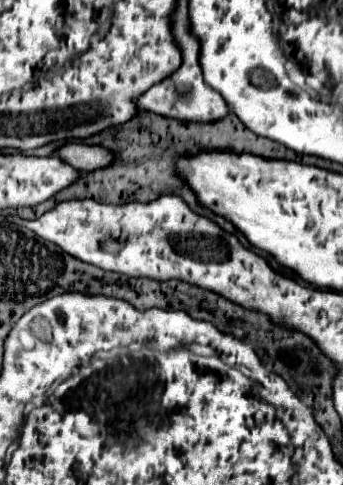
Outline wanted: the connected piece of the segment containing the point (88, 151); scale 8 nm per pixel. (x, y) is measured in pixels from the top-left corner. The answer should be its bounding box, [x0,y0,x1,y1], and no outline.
[56,143,112,171]

